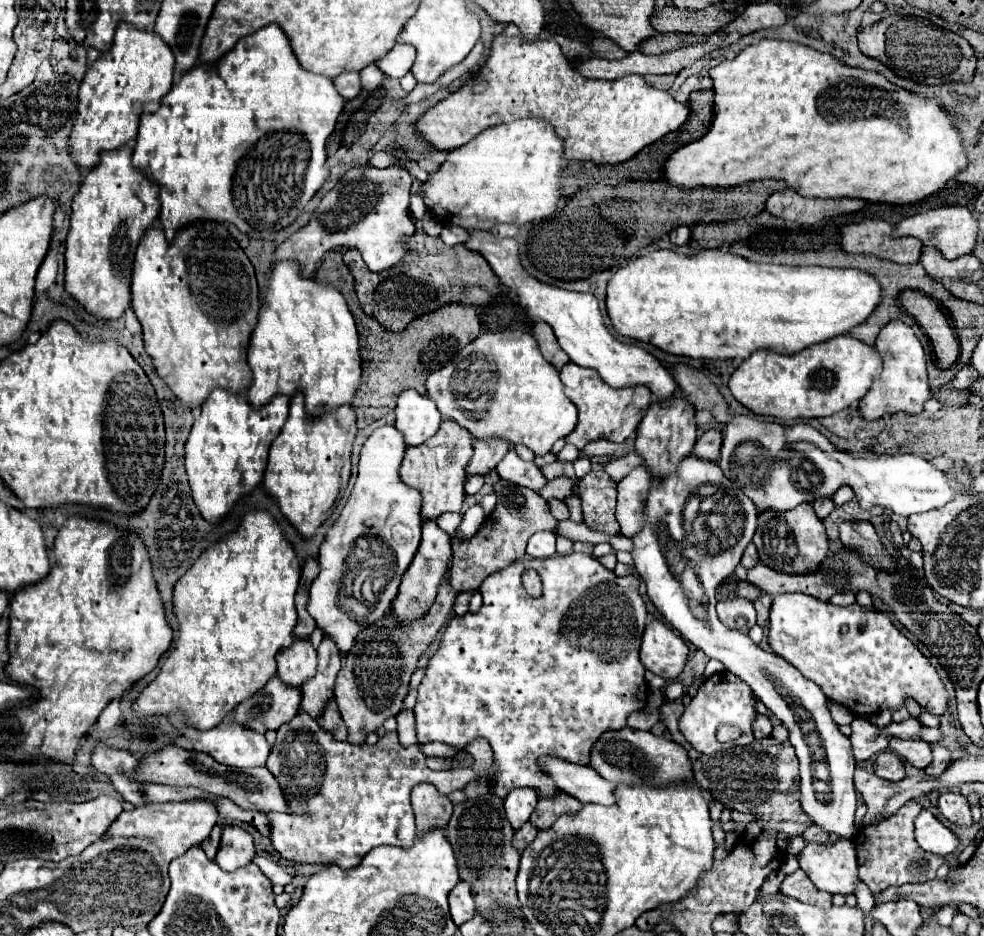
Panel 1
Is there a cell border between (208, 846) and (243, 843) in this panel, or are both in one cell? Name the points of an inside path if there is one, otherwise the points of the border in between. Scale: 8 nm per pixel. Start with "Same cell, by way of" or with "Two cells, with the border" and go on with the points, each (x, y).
Two cells, with the border (214, 860), (220, 846), (222, 826)

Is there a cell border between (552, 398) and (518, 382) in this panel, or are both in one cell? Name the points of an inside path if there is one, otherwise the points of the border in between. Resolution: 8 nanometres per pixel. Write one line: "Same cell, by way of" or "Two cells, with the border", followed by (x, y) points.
Same cell, by way of (533, 377)

